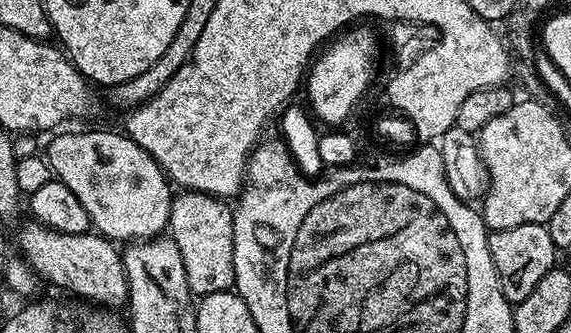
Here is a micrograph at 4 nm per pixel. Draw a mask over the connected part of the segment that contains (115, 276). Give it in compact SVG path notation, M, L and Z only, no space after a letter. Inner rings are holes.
M29 220L17 234L21 245L20 257L28 262L42 283L50 282L61 290L78 294L78 299L101 308L124 307L129 301L127 276L121 259L122 251L112 241L98 232L68 234ZM86 298L86 299L85 299Z

